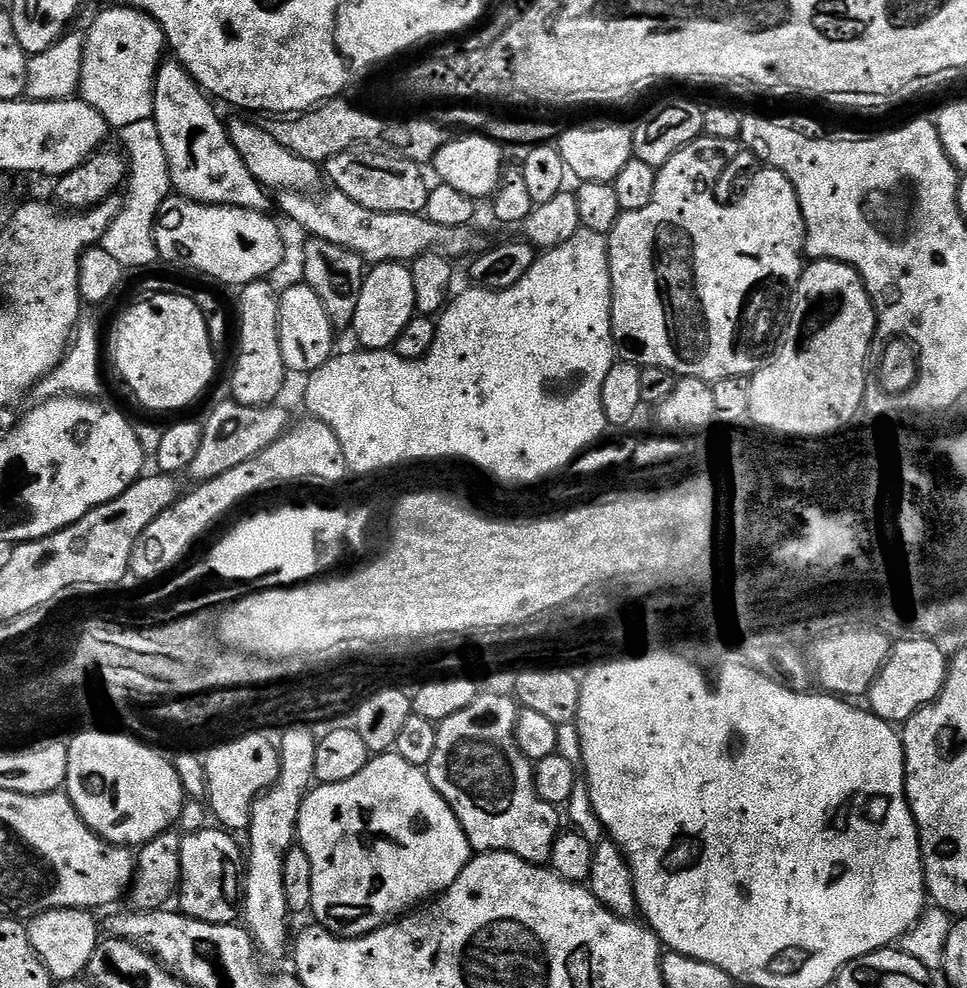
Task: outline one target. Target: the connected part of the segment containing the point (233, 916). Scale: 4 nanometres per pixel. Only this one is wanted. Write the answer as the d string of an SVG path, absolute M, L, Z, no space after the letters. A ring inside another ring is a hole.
M207 826L198 832L184 834L181 837L182 870L178 906L185 916L198 921L230 924L235 923L240 914L237 906L242 890L244 852L229 831L215 827Z

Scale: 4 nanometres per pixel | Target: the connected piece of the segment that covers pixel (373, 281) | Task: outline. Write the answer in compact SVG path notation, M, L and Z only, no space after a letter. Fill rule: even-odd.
M407 263L377 264L367 269L362 290L358 294L358 310L354 310L351 331L364 350L388 350L402 334L406 322L417 315L412 289L412 270Z

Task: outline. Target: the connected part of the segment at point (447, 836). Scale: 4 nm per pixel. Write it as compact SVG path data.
M394 750L373 755L366 767L358 774L354 774L354 778L346 778L346 782L320 784L313 787L300 807L298 844L299 847L306 850L306 858L310 858L311 872L314 873L311 915L316 915L315 923L319 927L346 940L370 934L386 924L393 923L397 918L403 917L409 910L447 892L448 887L458 878L458 874L462 874L462 870L474 855L454 810L450 810L450 806L444 801L442 794L438 794L438 790L434 790L427 771L418 766L410 766L410 762L406 762L406 758L402 758Z

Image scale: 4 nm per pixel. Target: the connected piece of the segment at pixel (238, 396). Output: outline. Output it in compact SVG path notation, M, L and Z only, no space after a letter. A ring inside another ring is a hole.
M267 279L255 280L253 284L243 285L240 292L240 320L238 316L238 344L240 340L240 353L236 356L236 365L232 368L232 377L228 380L227 395L242 406L262 406L275 404L281 398L280 391L284 388L286 369L282 362L282 352L278 346L278 306L280 298L277 289L268 285Z

